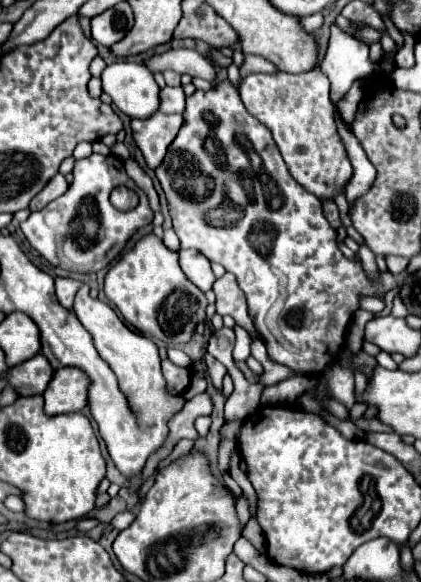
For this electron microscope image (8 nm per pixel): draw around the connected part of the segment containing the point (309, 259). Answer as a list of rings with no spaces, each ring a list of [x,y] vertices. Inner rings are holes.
[[[224,80],[206,92],[196,90],[186,98],[186,110],[182,116],[184,124],[170,144],[164,162],[156,170],[156,178],[160,180],[168,200],[172,226],[182,248],[202,252],[208,260],[222,264],[226,272],[236,276],[238,286],[248,300],[248,314],[264,340],[272,362],[304,376],[322,374],[326,366],[337,362],[346,330],[354,312],[360,308],[360,298],[374,296],[384,300],[386,292],[398,286],[396,276],[390,272],[378,272],[372,280],[362,268],[362,260],[358,256],[346,258],[338,250],[336,230],[324,218],[322,202],[294,182],[270,130],[248,114],[238,88],[230,80]],[[278,274],[286,274],[288,278],[288,298],[276,320],[282,340],[276,340],[266,324],[268,312],[280,296]]]

